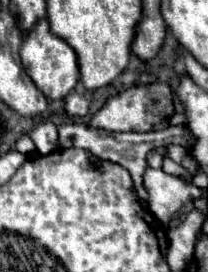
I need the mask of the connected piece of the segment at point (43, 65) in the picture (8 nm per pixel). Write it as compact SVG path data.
M47 20L37 22L35 28L23 38L21 60L23 60L23 68L25 68L27 76L51 100L65 98L75 88L75 84L79 82L79 66L77 66L77 56L75 56L73 48L65 40L61 40L59 36L51 34Z

